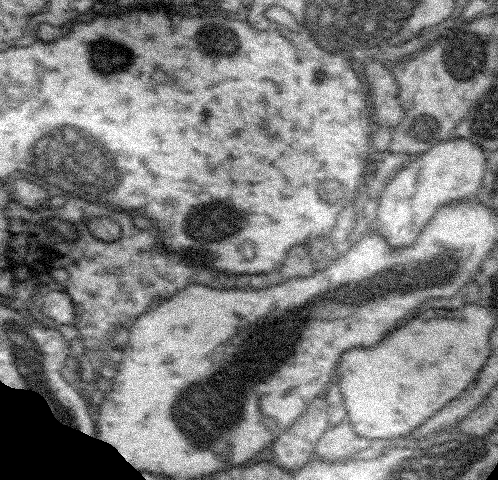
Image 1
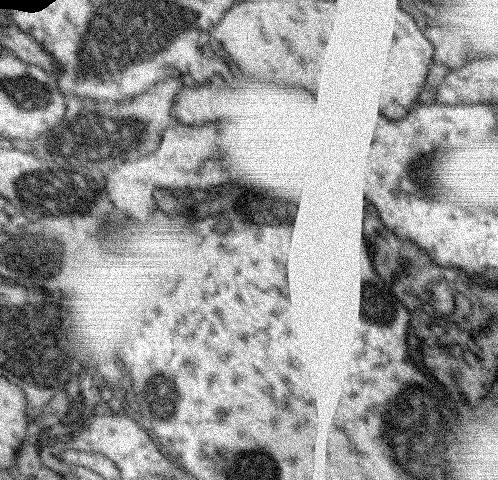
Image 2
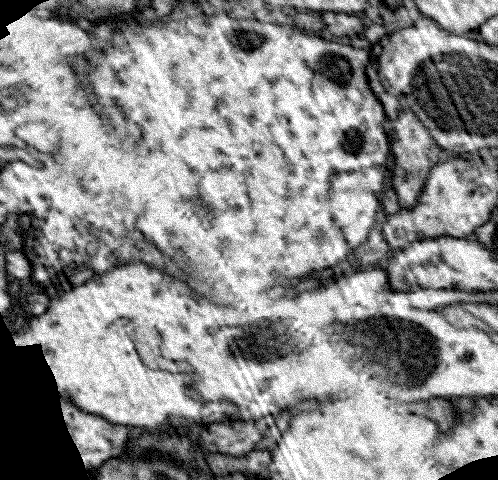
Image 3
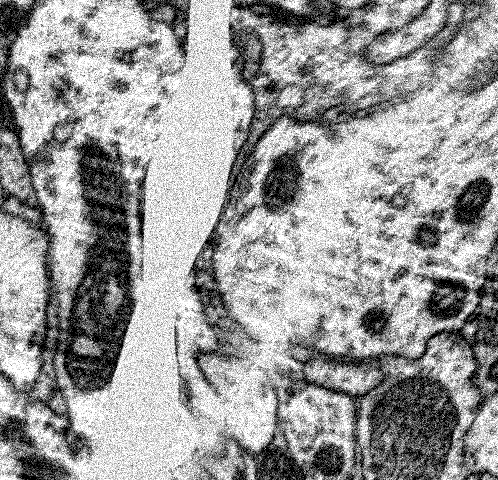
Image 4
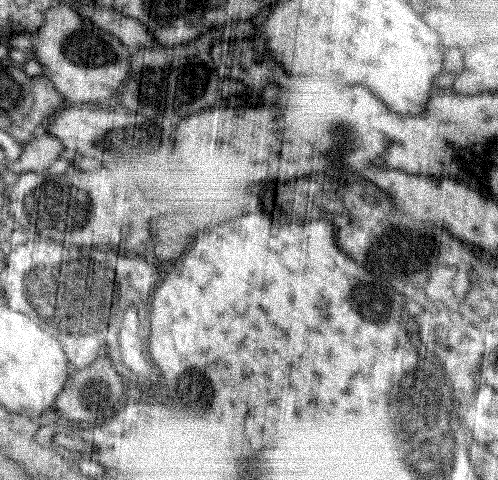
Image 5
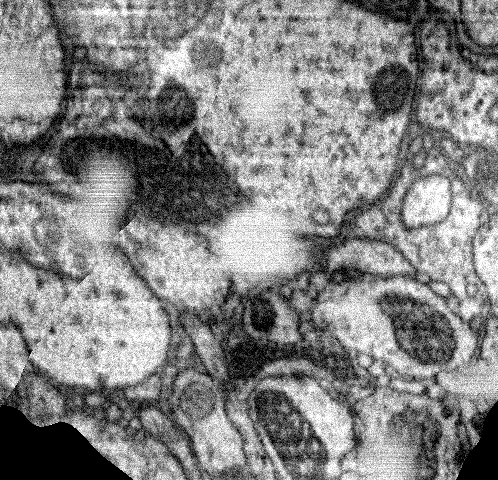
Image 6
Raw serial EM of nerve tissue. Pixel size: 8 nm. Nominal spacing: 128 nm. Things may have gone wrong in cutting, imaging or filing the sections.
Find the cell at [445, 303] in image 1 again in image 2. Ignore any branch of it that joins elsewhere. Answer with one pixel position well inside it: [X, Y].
[203, 63]

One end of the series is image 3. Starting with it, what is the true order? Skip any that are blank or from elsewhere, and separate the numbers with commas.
3, 4, 1, 2, 5, 6

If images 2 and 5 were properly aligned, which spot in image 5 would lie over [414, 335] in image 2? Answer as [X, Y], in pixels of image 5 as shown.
[414, 324]

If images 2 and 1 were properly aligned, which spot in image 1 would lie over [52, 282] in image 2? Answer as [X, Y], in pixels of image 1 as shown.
[442, 47]

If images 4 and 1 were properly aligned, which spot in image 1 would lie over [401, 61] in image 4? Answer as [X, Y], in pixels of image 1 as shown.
[65, 217]

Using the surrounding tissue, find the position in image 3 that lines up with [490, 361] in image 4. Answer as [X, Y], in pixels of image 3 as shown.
[395, 22]

